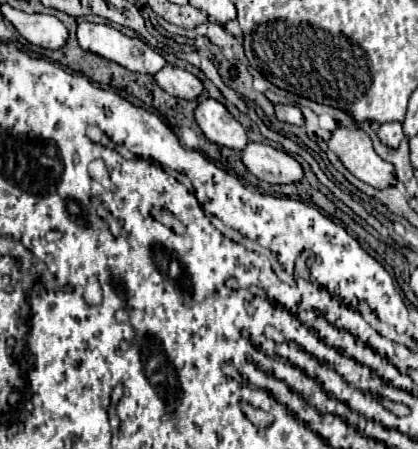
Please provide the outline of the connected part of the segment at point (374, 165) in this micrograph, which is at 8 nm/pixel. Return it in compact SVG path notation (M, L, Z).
M338 126L328 140L328 148L342 160L342 164L360 180L374 188L386 188L396 182L394 166L382 160L362 128Z

